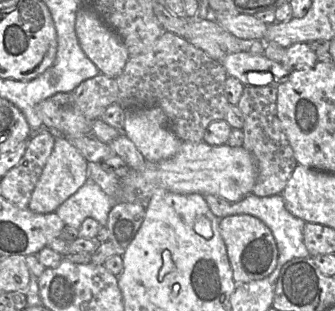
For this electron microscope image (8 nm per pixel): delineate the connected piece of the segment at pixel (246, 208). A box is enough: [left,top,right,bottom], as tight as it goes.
[227,194,310,283]

